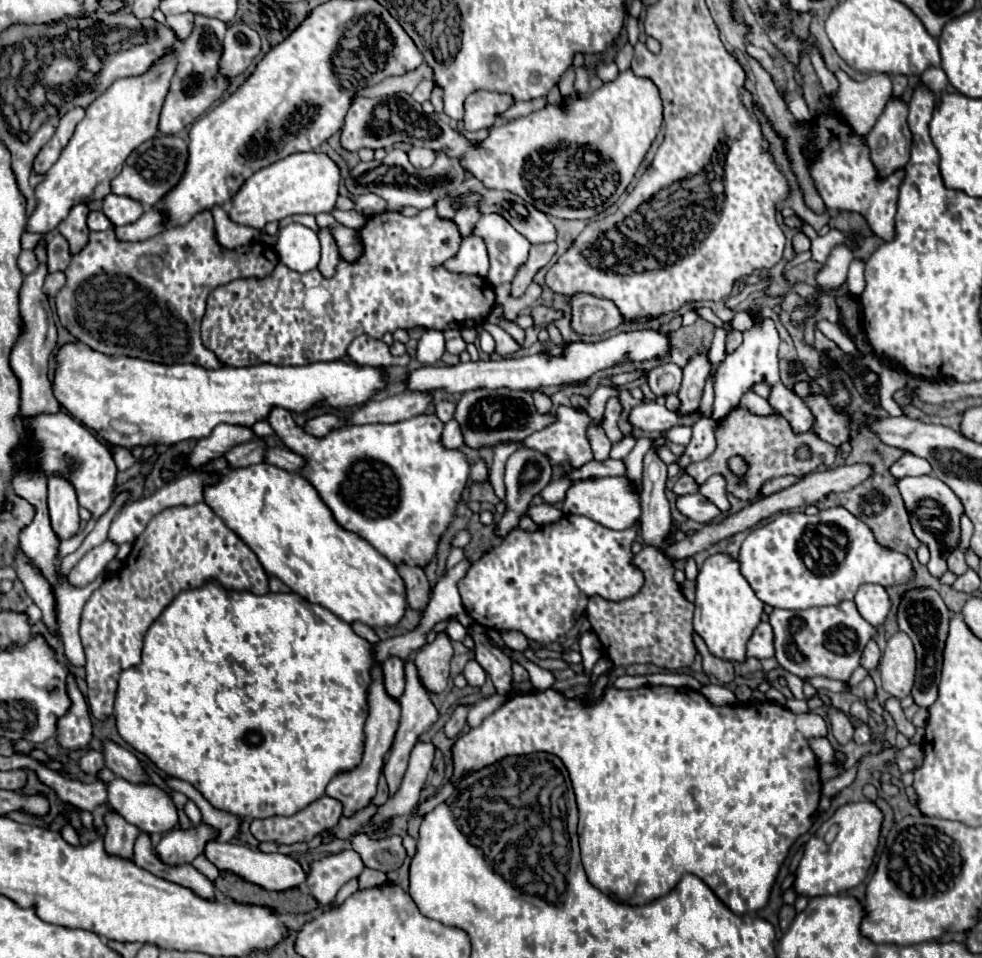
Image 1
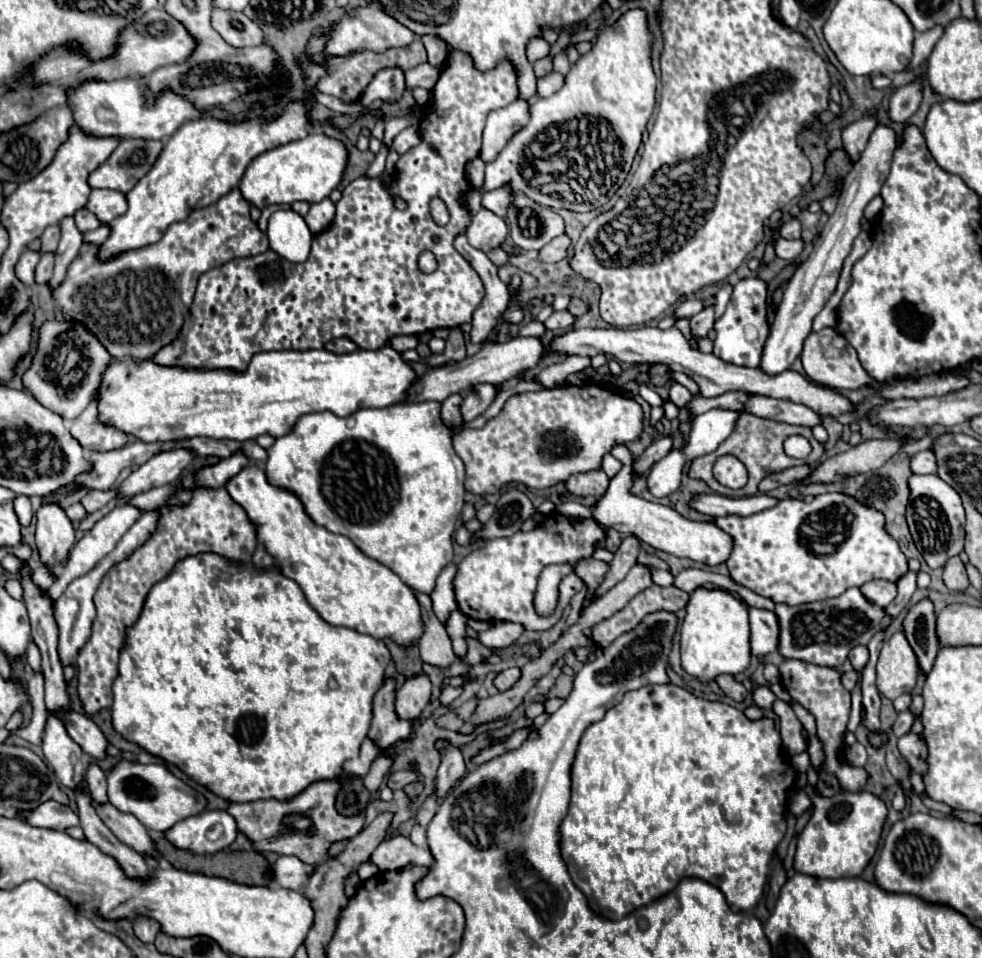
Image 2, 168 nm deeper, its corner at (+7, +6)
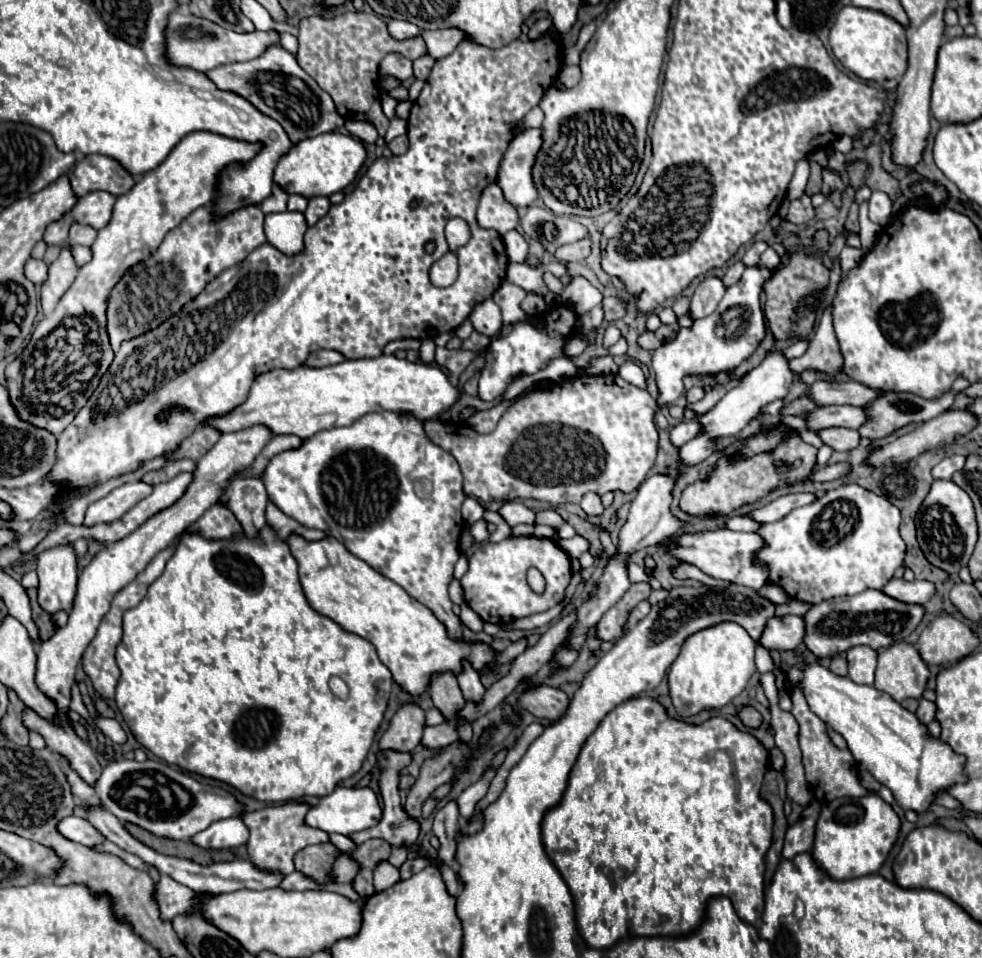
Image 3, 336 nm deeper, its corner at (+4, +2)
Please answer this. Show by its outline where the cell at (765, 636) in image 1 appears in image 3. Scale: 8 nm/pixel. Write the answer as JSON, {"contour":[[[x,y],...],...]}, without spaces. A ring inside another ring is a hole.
{"contour":[[[772,616],[764,624],[764,632],[758,640],[766,650],[794,650],[804,638],[804,620],[800,616]]]}

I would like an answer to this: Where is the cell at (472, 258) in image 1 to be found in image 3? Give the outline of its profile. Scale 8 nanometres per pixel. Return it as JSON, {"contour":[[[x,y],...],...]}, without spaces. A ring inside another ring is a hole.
{"contour":[[[496,182],[482,192],[476,220],[478,220],[480,228],[496,230],[500,236],[518,228],[518,212],[514,206],[510,206],[504,200],[502,190]]]}

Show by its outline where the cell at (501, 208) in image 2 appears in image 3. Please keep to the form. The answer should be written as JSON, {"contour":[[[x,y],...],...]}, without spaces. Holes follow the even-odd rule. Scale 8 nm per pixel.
{"contour":[[[526,130],[510,142],[500,162],[496,184],[514,208],[526,208],[538,198],[530,172],[536,150],[540,150],[540,130]]]}

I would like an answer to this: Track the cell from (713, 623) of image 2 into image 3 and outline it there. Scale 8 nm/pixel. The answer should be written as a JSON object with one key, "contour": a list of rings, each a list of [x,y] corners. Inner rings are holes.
{"contour":[[[720,622],[688,636],[668,672],[670,696],[680,716],[686,718],[704,708],[722,708],[732,702],[756,672],[754,650],[752,636],[736,622]]]}

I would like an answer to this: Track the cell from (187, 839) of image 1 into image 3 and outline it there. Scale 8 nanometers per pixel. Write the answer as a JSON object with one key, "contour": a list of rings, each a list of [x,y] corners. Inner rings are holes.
{"contour":[[[222,818],[212,822],[206,830],[192,836],[192,842],[200,848],[212,848],[212,850],[226,850],[246,844],[248,840],[248,828],[242,824],[240,818]]]}

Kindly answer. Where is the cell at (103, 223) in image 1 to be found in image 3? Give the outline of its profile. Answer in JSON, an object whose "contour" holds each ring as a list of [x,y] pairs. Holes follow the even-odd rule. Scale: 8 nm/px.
{"contour":[[[74,222],[70,228],[70,244],[84,244],[84,246],[92,246],[92,242],[96,240],[96,230],[92,226],[84,226]]]}

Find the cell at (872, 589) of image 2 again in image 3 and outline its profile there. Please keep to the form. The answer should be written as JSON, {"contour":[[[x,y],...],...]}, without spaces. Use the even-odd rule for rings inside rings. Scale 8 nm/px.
{"contour":[[[892,578],[884,588],[882,592],[898,602],[904,602],[904,604],[924,604],[926,600],[932,598],[934,594],[934,584],[932,582],[926,582],[926,580],[914,580],[914,582],[906,582],[906,580],[898,580],[898,578]]]}

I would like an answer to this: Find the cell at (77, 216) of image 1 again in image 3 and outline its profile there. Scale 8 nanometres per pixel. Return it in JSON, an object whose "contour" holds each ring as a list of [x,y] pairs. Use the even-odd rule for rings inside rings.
{"contour":[[[64,244],[62,246],[62,252],[58,256],[58,260],[50,266],[48,270],[48,278],[46,282],[42,284],[42,292],[40,292],[40,304],[42,304],[42,310],[44,314],[50,314],[56,304],[60,302],[60,298],[64,296],[64,292],[70,288],[70,284],[76,280],[76,274],[78,274],[78,266],[72,258],[72,252],[70,252],[70,244]]]}

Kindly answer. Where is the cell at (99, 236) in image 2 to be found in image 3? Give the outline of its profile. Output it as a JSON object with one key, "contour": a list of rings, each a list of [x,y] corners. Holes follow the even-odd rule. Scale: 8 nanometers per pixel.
{"contour":[[[74,246],[72,254],[74,254],[78,266],[84,266],[84,264],[88,264],[92,260],[92,250],[88,246]]]}

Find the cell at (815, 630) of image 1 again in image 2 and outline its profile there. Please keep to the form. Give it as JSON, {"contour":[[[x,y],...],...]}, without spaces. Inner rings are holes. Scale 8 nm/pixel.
{"contour":[[[849,588],[845,594],[825,602],[809,602],[797,606],[777,604],[775,614],[781,626],[781,656],[829,668],[839,668],[847,660],[847,654],[853,646],[867,644],[873,638],[873,634],[887,630],[893,622],[893,618],[883,608],[873,606],[873,602],[869,602],[859,588]]]}

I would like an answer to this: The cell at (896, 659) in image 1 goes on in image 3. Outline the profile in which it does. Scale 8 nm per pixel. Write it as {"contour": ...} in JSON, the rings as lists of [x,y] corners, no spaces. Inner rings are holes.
{"contour":[[[896,642],[878,654],[878,690],[890,694],[896,702],[906,698],[920,700],[928,678],[928,666],[908,642]]]}

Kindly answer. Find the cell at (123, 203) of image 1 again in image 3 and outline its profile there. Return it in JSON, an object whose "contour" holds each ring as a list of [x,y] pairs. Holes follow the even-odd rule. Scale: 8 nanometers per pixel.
{"contour":[[[92,192],[78,200],[78,204],[72,210],[72,218],[80,224],[88,224],[100,230],[110,222],[114,204],[116,204],[116,196],[108,192]]]}

